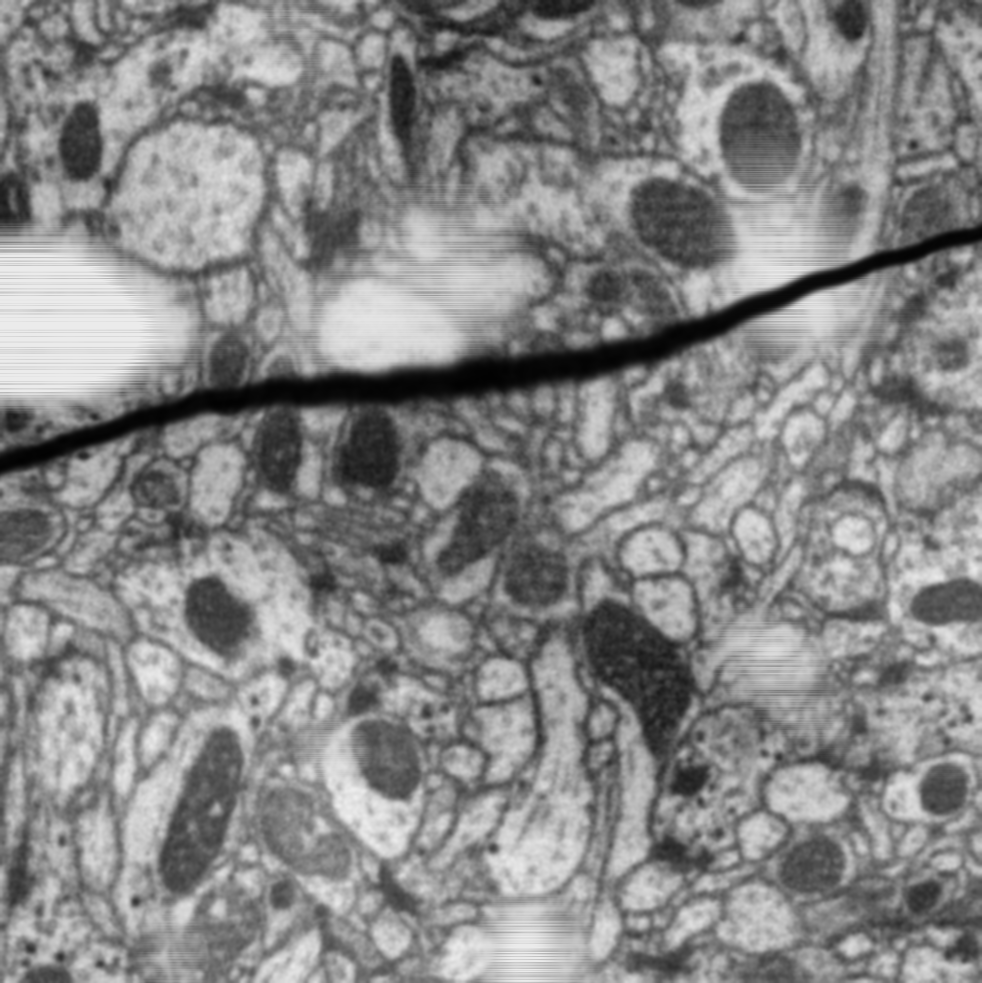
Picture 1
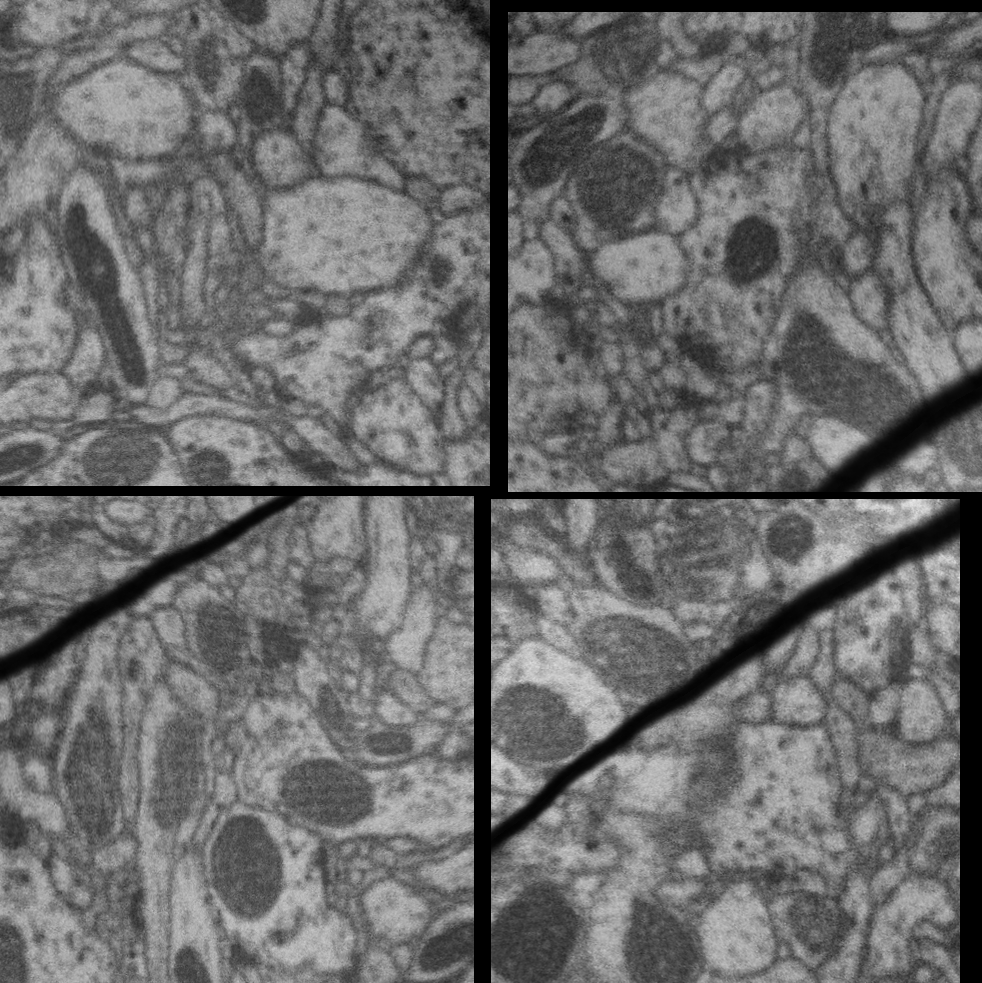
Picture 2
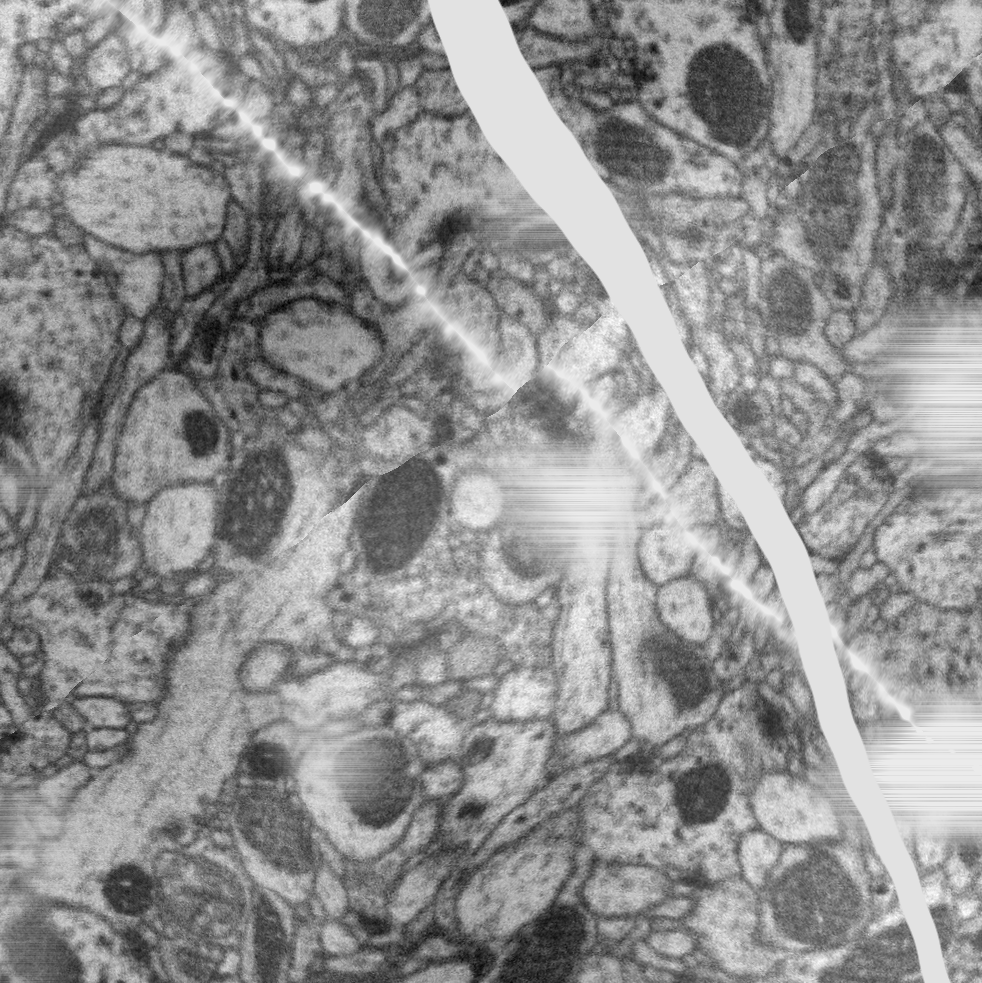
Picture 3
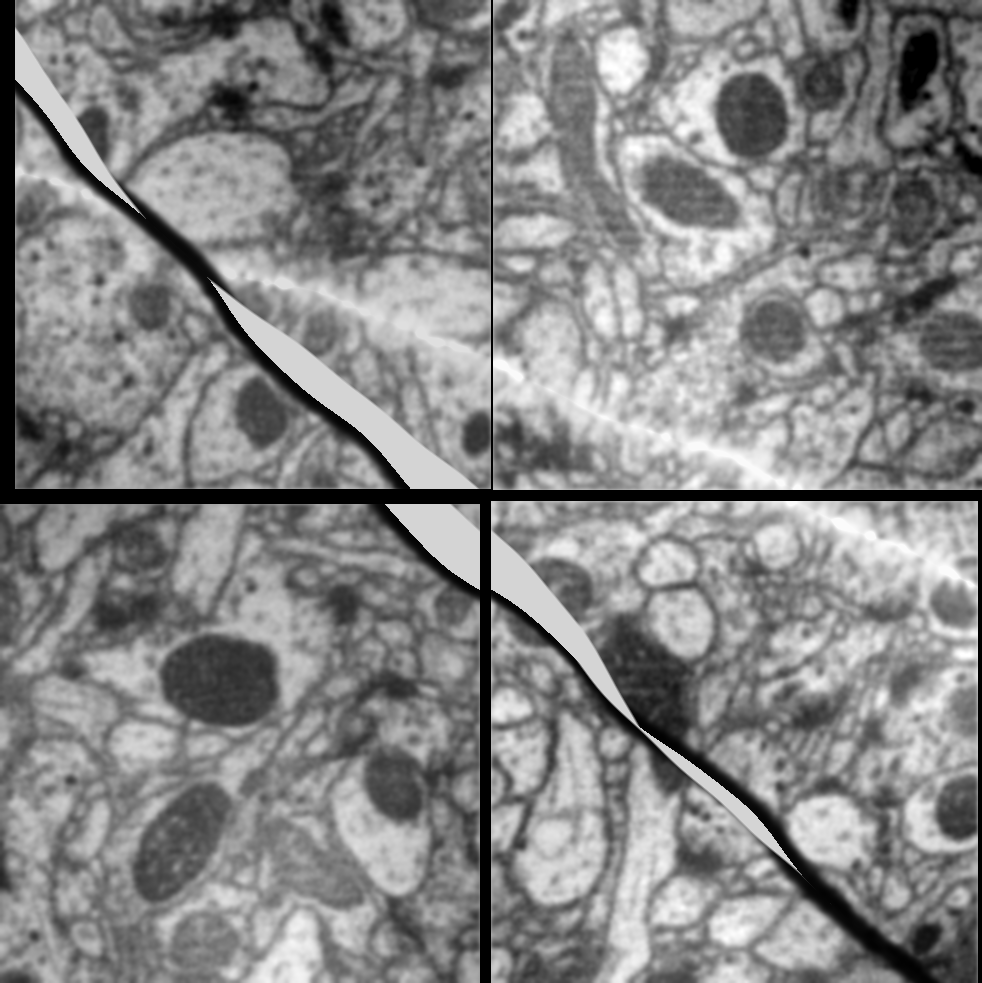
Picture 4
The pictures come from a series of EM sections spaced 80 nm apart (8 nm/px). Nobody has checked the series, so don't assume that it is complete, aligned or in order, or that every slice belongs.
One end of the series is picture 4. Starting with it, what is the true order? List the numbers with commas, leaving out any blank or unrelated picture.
4, 1, 2, 3

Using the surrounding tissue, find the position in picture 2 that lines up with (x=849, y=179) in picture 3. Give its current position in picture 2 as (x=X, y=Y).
(x=166, y=773)

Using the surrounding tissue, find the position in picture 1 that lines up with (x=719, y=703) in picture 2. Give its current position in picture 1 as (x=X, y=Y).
(x=209, y=691)

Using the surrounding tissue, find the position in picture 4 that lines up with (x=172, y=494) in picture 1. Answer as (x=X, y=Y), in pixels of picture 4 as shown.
(x=152, y=550)

